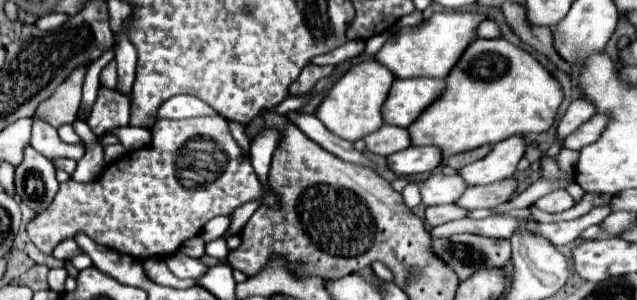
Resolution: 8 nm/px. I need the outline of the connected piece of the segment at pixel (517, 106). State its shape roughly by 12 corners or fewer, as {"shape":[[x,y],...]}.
{"shape":[[503,38],[473,40],[407,128],[451,154],[545,132],[559,82]]}

